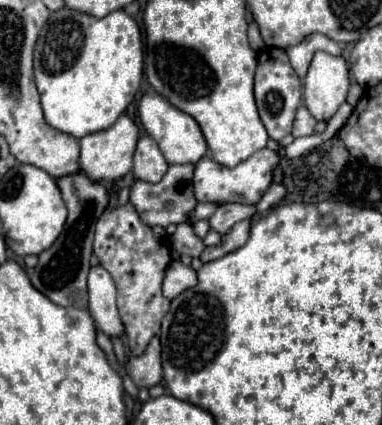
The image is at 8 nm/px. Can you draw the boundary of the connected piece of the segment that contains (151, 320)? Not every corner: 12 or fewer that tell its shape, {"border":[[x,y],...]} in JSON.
{"border":[[116,194],[94,254],[118,290],[132,354],[170,308],[170,248]]}

